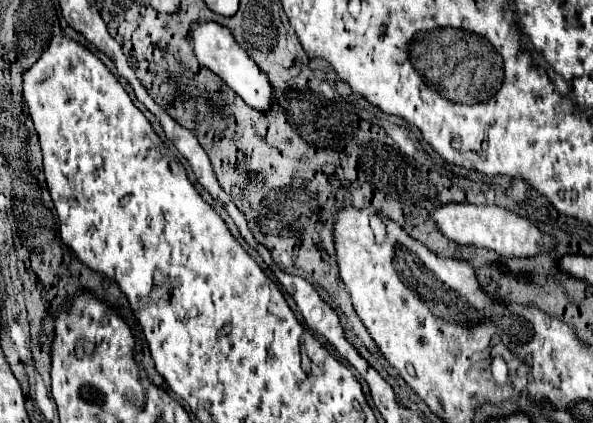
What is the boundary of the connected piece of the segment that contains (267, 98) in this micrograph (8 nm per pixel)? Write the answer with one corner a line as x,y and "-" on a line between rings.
198,23
192,27
192,33
190,33
190,43
192,43
192,49
198,57
198,61
212,69
230,89
234,89
250,107
258,109
258,111
268,111
272,109
272,103
274,103
274,91
272,91
272,85
270,85
270,79
268,75
252,61
252,57
236,43
236,39
232,37
232,33
218,25
218,23

